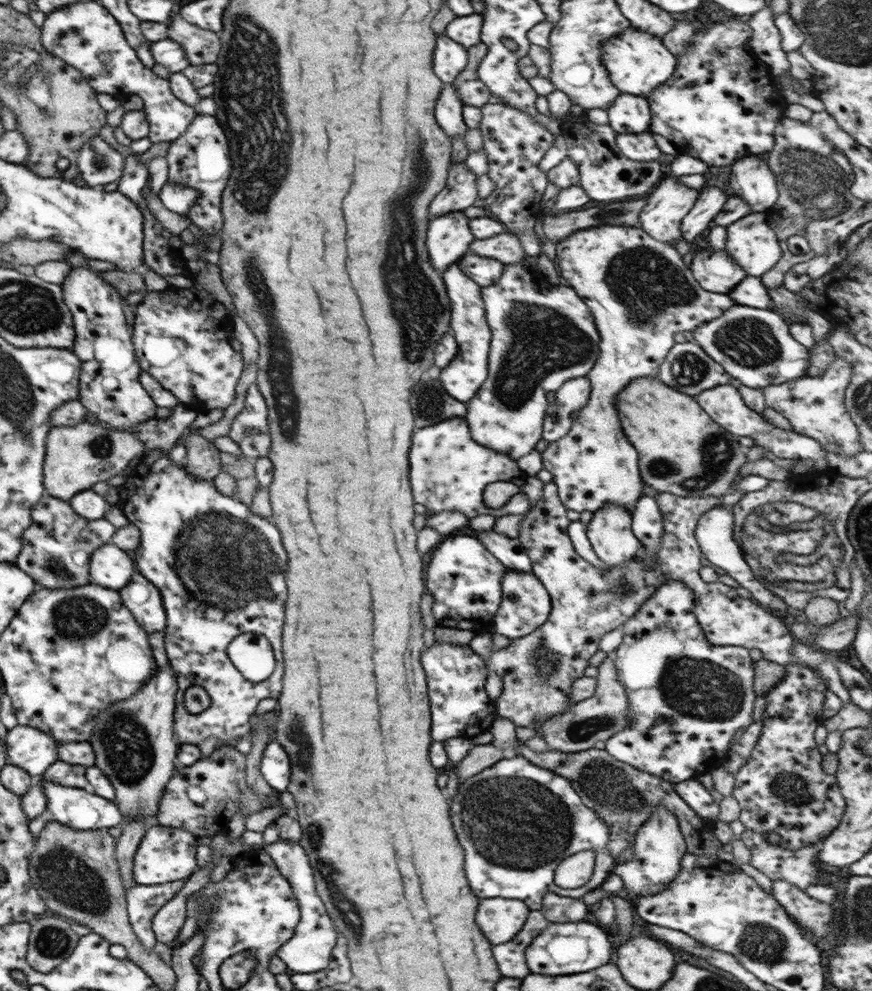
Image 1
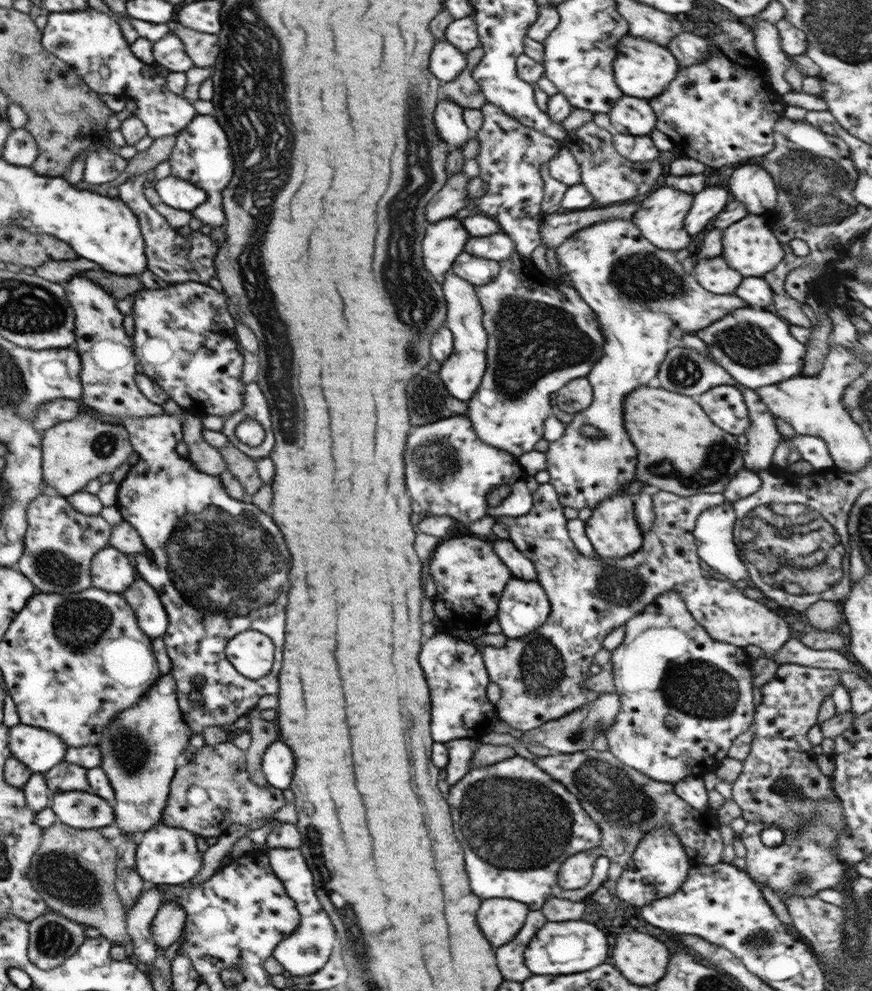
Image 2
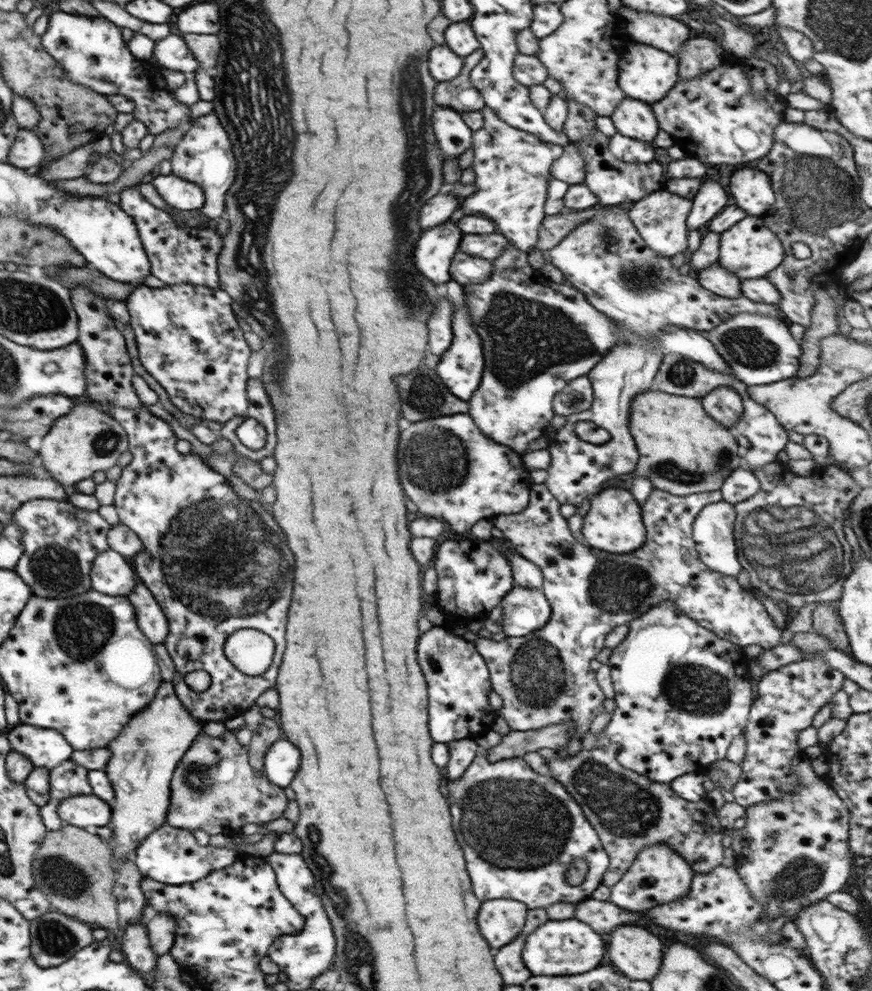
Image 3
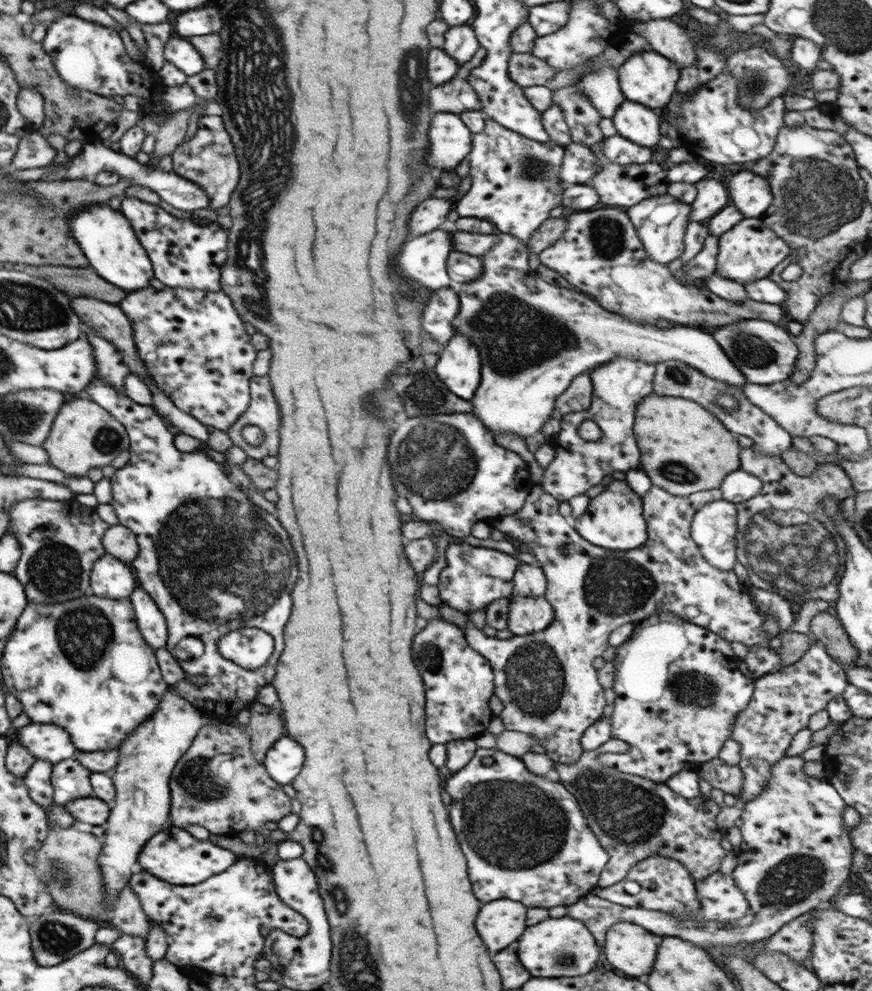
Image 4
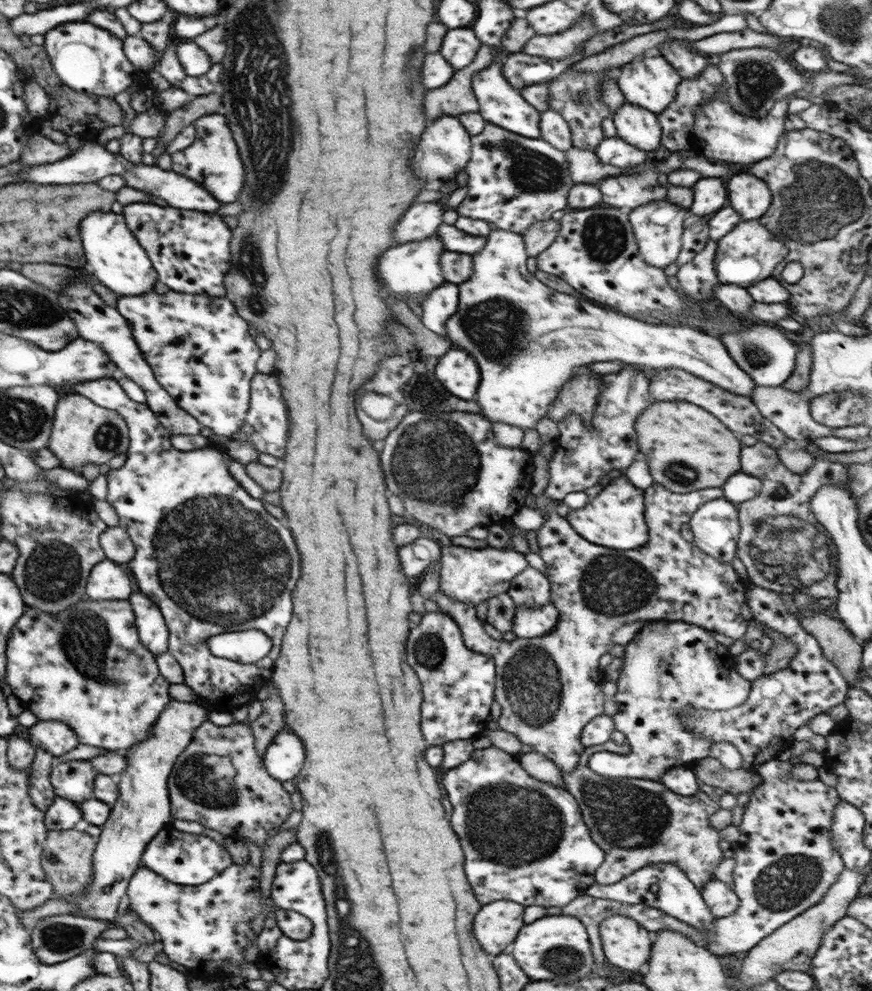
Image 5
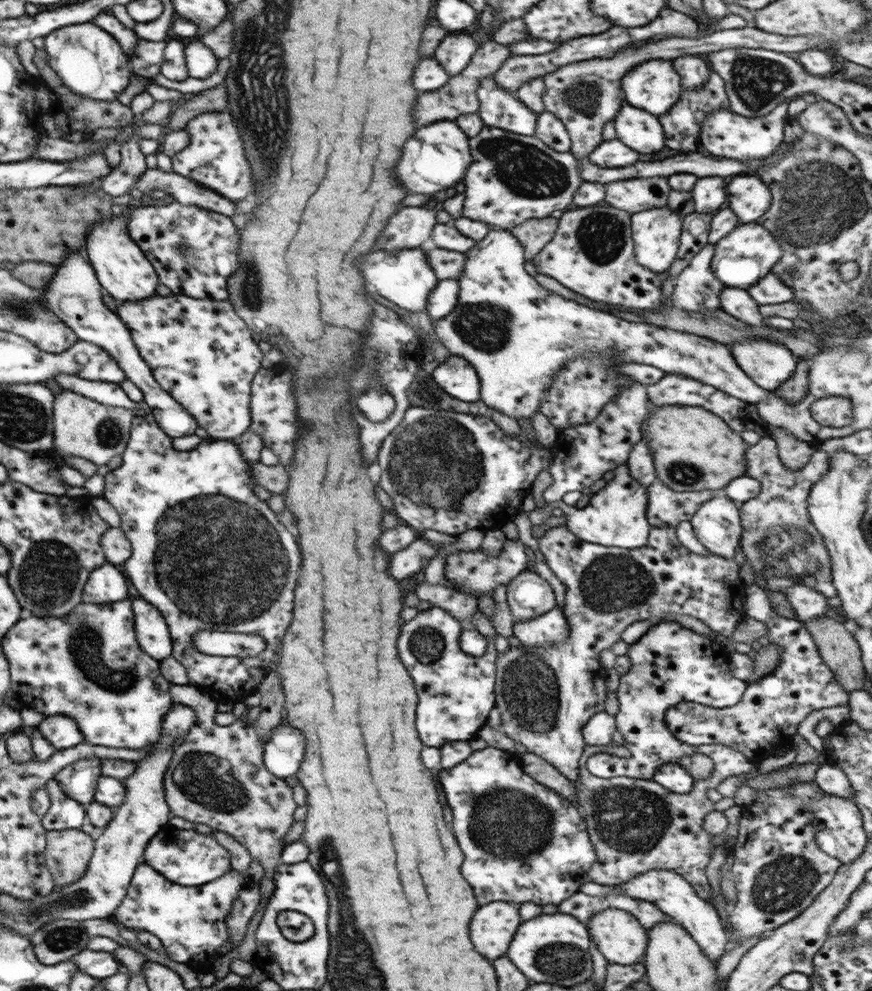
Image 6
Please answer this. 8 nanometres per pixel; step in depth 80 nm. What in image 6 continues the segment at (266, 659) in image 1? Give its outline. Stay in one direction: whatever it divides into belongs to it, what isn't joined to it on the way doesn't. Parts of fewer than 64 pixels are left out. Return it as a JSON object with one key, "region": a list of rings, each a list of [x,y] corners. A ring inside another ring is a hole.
{"region":[[[198,630],[192,637],[192,647],[211,656],[236,656],[245,659],[255,656],[266,645],[258,634]]]}

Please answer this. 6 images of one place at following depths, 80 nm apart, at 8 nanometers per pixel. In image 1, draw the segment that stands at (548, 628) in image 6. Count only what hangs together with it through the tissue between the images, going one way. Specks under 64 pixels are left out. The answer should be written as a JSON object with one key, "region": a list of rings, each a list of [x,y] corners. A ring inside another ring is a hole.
{"region":[[[506,569],[500,585],[500,603],[492,620],[495,634],[501,634],[508,639],[521,638],[546,621],[550,611],[550,598],[535,576],[529,572]]]}

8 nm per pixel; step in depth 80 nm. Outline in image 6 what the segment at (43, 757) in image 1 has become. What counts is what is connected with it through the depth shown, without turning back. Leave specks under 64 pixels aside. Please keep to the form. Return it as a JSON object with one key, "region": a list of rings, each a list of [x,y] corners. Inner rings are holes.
{"region":[[[47,716],[36,727],[36,731],[43,736],[45,742],[49,742],[53,746],[55,751],[85,744],[75,722],[67,716]]]}

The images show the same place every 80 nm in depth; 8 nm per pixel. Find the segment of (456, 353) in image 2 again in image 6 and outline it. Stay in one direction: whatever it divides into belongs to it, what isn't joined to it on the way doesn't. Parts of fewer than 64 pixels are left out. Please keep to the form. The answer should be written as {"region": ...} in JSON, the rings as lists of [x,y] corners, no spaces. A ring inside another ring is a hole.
{"region":[[[449,354],[430,374],[437,386],[461,402],[480,400],[479,378],[474,368],[461,357]]]}

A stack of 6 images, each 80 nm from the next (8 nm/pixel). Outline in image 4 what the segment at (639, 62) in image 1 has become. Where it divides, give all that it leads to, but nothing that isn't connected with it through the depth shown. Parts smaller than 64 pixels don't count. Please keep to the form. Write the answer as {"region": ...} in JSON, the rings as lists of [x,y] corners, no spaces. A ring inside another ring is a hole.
{"region":[[[643,50],[639,54],[632,54],[616,68],[616,72],[624,100],[637,102],[654,112],[661,110],[669,102],[672,94],[676,92],[676,82],[679,78],[679,69],[670,60],[653,50]]]}

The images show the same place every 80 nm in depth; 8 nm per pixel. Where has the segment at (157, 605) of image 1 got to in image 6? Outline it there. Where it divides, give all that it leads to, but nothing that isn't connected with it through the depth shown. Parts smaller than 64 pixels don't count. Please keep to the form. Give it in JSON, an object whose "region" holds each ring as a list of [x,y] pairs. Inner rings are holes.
{"region":[[[134,594],[131,598],[131,608],[134,635],[139,648],[156,661],[170,656],[172,642],[159,611]]]}

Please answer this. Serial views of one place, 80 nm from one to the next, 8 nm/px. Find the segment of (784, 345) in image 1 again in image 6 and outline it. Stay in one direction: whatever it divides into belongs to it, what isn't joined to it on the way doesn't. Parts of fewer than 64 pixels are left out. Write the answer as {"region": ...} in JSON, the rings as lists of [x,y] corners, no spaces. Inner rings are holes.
{"region":[[[776,340],[733,342],[729,350],[737,366],[757,385],[774,391],[794,371],[797,359]]]}

